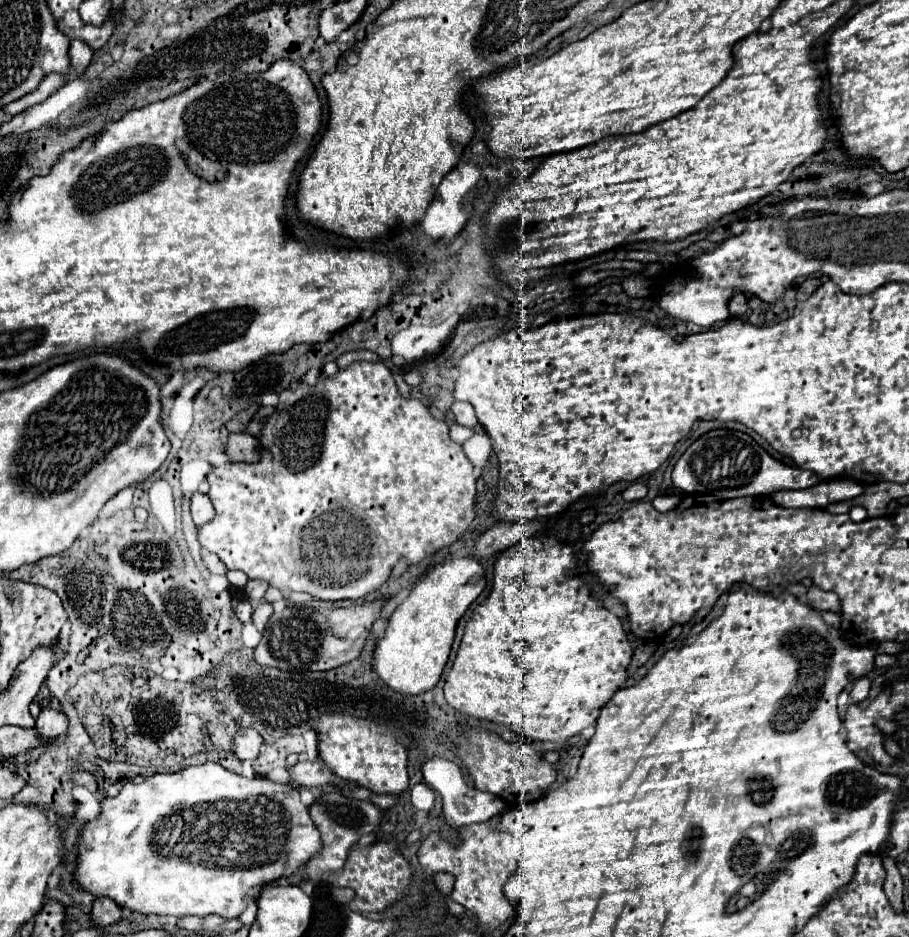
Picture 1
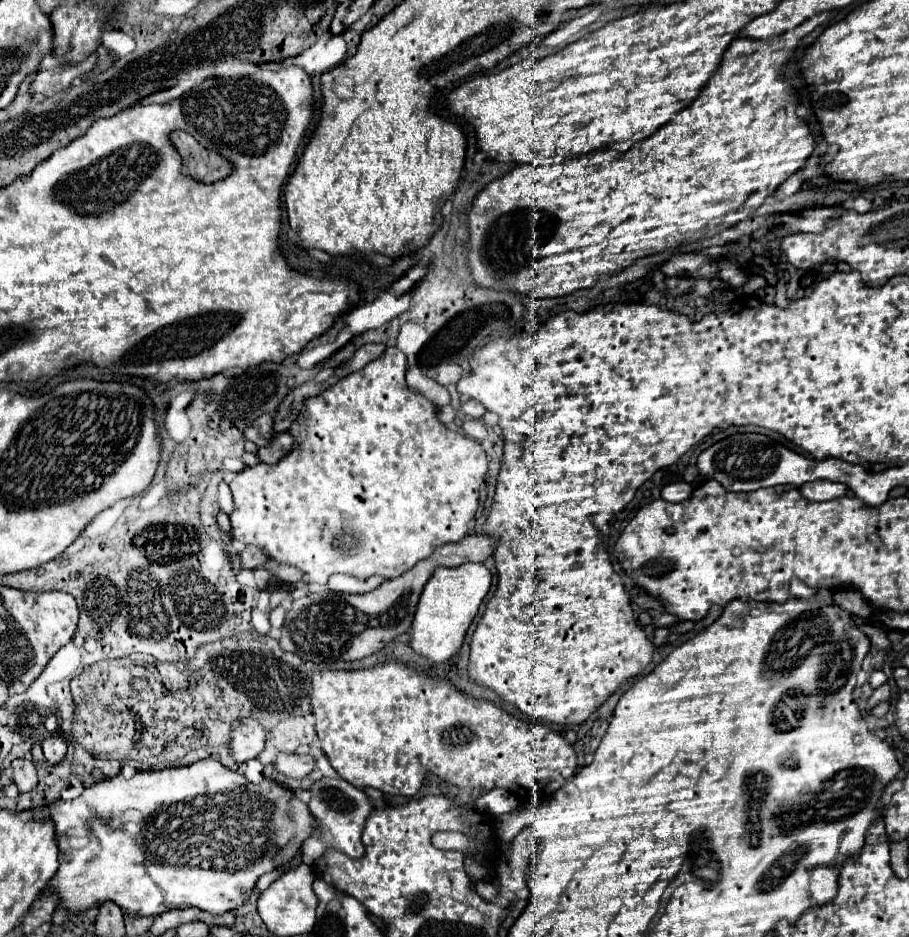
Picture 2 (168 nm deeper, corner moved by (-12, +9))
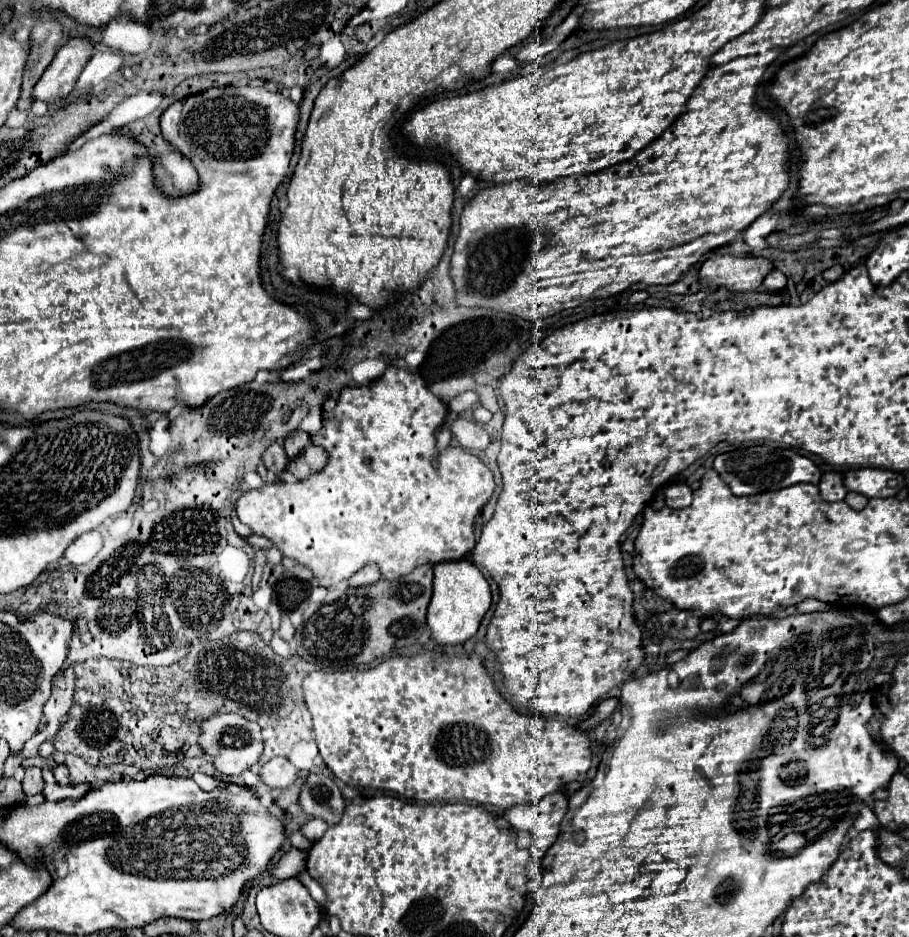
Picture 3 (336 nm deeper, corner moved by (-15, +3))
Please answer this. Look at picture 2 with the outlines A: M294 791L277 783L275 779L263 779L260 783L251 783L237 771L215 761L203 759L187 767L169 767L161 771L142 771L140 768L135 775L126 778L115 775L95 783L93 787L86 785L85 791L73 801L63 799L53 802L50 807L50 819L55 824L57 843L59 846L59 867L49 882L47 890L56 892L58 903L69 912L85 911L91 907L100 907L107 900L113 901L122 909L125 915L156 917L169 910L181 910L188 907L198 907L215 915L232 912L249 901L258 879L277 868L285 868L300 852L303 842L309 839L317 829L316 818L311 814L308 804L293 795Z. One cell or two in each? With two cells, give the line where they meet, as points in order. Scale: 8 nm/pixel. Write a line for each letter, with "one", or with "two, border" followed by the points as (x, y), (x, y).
A: one

